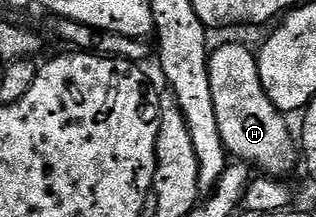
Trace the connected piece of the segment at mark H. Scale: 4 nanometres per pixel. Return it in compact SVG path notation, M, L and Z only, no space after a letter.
M227 42L210 51L207 67L209 84L213 92L213 108L217 108L217 128L221 128L221 140L232 159L250 164L256 171L267 176L287 176L295 166L297 142L291 139L288 119L269 100L259 75L259 60L254 49L242 46L239 42Z

